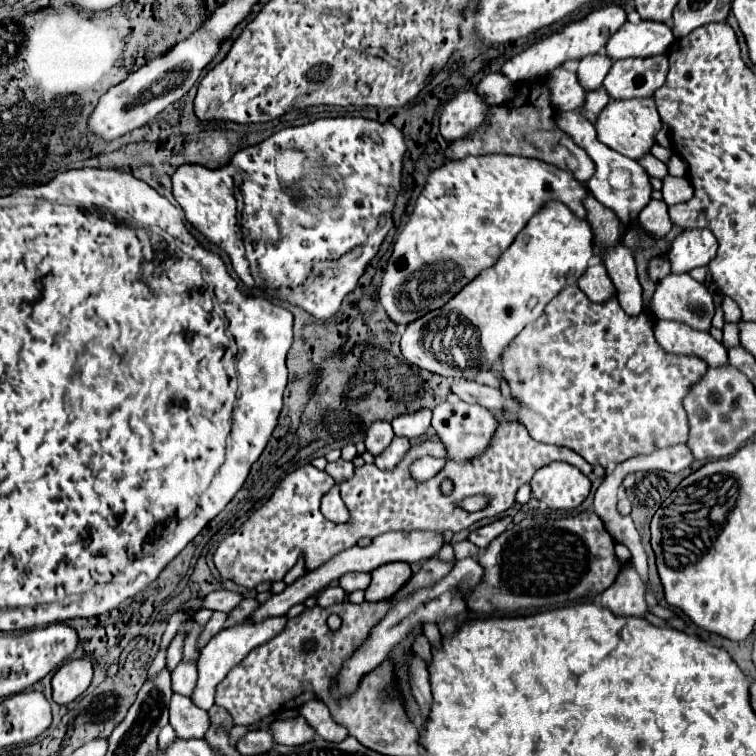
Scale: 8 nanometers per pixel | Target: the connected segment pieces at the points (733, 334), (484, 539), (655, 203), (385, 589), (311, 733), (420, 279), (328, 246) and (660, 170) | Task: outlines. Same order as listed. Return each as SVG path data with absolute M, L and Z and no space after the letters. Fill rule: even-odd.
M725 323L722 331L722 343L727 349L740 345L738 325L736 323Z
M510 516L500 518L500 520L494 520L494 522L478 528L478 530L474 530L474 532L470 532L468 540L474 542L476 546L480 546L480 548L486 548L496 536L500 536L500 534L506 530L506 526L508 526L510 522L512 522L512 517Z
M650 200L650 204L638 214L638 224L654 234L664 238L672 230L672 222L668 218L668 206L664 200Z
M396 562L396 564L384 564L372 570L370 574L372 574L372 582L366 588L366 600L382 600L398 592L400 586L404 586L410 580L412 568L410 564Z
M302 716L278 720L272 724L270 732L278 744L286 744L286 746L306 744L306 742L314 740L314 736L316 736L316 730Z
M508 154L466 156L432 170L382 278L378 298L388 316L408 324L444 306L482 270L494 266L528 220L552 200L564 202L576 216L586 218L582 200L590 192L572 176L570 170L554 164Z
M362 116L320 118L320 120L314 120L314 122L304 124L304 126L284 128L284 130L272 134L268 140L264 140L260 144L238 150L232 156L232 160L222 168L212 170L212 168L206 168L206 166L200 166L200 164L182 164L182 166L178 166L176 172L172 174L174 198L182 206L184 214L186 214L186 220L202 236L206 236L210 242L214 242L218 248L222 248L230 256L232 268L238 274L238 278L244 282L246 288L260 288L260 284L262 284L262 288L272 290L284 302L300 306L302 310L312 314L316 320L328 320L340 310L342 300L358 286L358 280L364 274L368 262L378 254L380 244L384 242L386 234L394 226L392 224L392 210L394 210L394 190L392 190L392 186L400 184L402 164L404 164L406 152L408 152L408 148L406 148L406 138L404 138L402 130L398 130L390 122L382 124L378 120L370 120L370 118L362 118ZM310 276L312 276L312 286L306 286L306 280Z
M646 154L644 158L640 158L638 160L638 164L650 174L650 176L656 176L656 178L664 178L666 174L668 174L668 168L666 168L666 164L664 162L660 162L658 158L654 158L652 154Z

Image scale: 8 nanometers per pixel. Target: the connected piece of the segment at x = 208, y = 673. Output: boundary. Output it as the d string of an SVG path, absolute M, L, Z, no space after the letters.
M270 616L264 618L260 622L256 620L248 620L244 618L242 622L220 630L218 634L214 634L210 638L210 642L202 648L200 652L200 660L198 660L198 684L196 690L192 694L192 702L200 708L210 708L214 704L214 688L216 684L228 674L228 670L232 670L232 666L236 666L252 648L268 642L270 638L274 638L276 634L280 634L284 630L284 624L288 622L288 616Z

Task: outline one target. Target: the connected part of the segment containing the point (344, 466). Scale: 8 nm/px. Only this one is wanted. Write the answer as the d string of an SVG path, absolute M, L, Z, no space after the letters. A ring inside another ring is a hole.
M340 458L338 462L330 462L326 466L326 472L336 480L336 484L342 484L354 476L354 464Z

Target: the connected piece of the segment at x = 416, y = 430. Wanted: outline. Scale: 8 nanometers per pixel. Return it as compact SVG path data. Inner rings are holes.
M420 410L420 414L404 414L392 420L392 428L396 436L404 436L408 440L424 436L430 428L430 414L430 410Z

